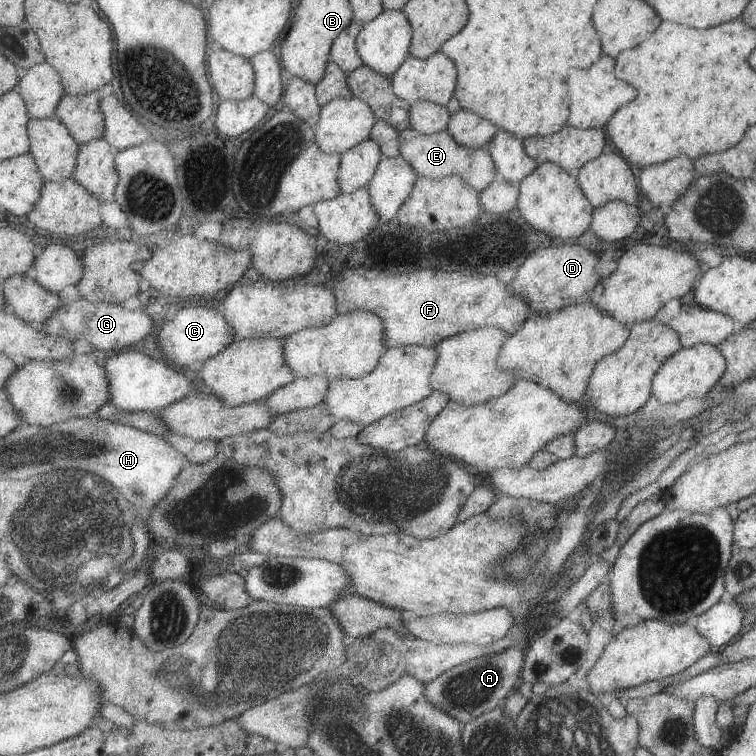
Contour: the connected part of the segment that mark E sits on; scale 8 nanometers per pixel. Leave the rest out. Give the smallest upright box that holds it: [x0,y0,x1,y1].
[397,127,498,193]

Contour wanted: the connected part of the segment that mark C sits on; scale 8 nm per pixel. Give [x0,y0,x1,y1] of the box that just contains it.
[159,305,237,368]

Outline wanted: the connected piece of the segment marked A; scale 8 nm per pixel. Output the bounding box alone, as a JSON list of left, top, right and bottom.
[425,642,525,722]

